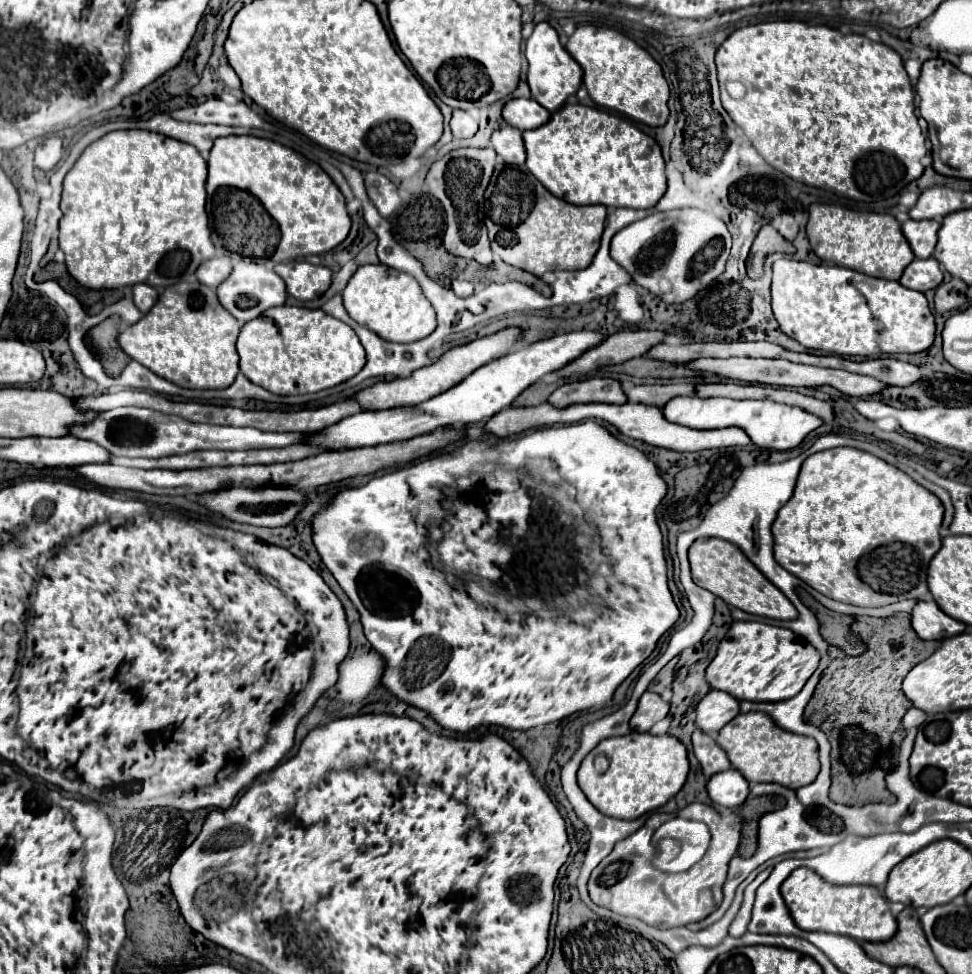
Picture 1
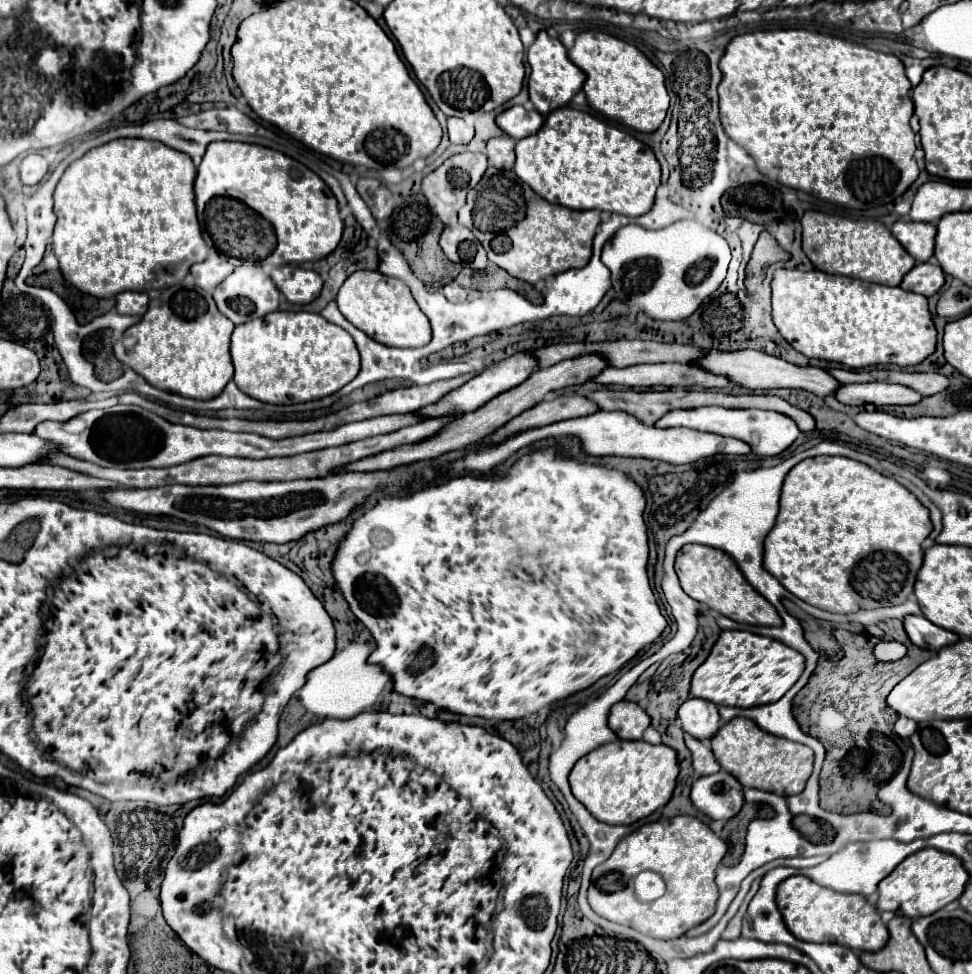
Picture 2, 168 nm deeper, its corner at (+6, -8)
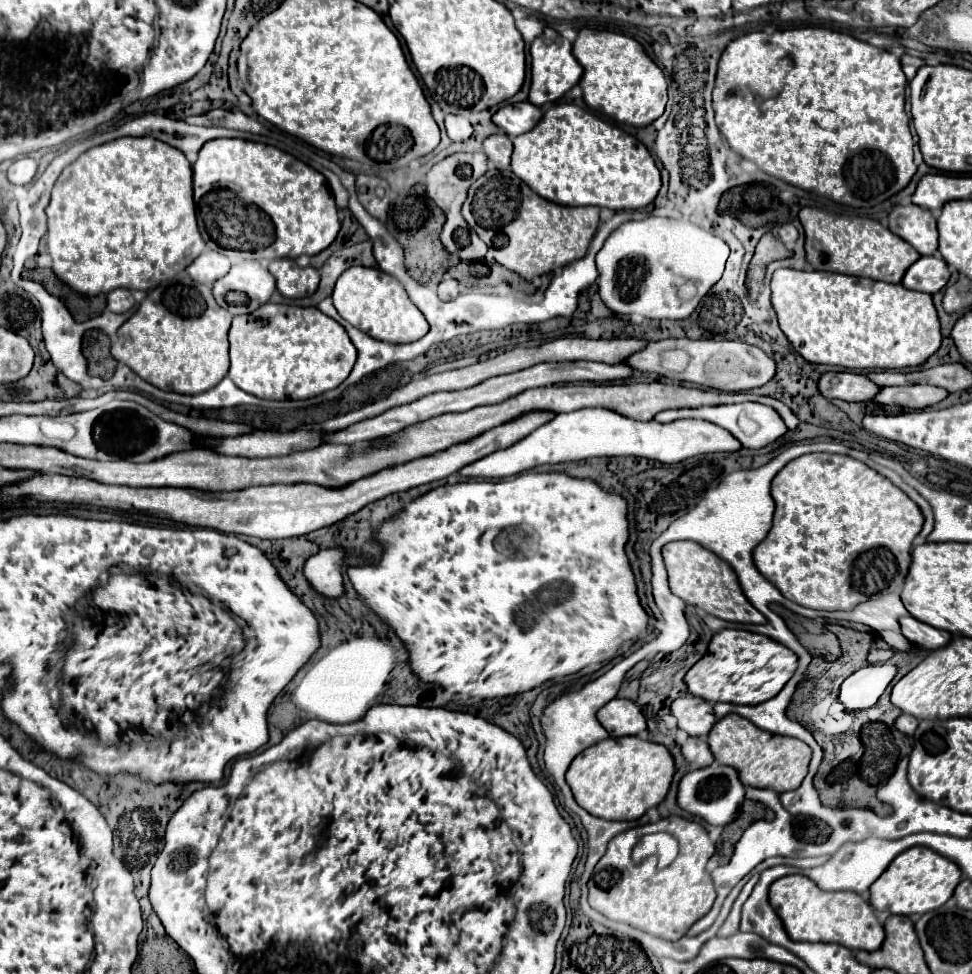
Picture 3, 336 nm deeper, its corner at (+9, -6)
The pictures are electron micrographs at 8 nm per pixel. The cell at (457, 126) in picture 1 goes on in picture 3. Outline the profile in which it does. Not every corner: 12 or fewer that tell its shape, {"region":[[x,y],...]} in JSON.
{"region":[[445,115],[451,141],[467,141],[473,133],[465,117]]}

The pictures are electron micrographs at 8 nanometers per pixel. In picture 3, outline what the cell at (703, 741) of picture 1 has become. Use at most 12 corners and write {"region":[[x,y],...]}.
{"region":[[689,737],[681,753],[693,767],[713,763],[705,737]]}

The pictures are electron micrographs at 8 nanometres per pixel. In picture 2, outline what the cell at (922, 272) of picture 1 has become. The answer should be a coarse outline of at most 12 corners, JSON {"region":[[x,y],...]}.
{"region":[[932,263],[914,265],[900,287],[924,297],[940,291],[944,273]]}

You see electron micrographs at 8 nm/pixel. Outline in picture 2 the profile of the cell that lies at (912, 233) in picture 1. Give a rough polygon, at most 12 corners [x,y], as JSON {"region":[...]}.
{"region":[[900,219],[892,235],[916,259],[934,255],[936,227]]}

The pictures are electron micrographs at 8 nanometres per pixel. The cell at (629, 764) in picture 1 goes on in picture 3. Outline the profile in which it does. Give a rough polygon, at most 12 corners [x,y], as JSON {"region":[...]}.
{"region":[[609,737],[573,759],[587,813],[633,821],[665,799],[673,757]]}

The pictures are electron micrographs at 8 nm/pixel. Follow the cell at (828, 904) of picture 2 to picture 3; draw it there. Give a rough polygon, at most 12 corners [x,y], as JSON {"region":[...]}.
{"region":[[805,875],[769,887],[793,941],[875,951],[885,929],[857,893]]}

